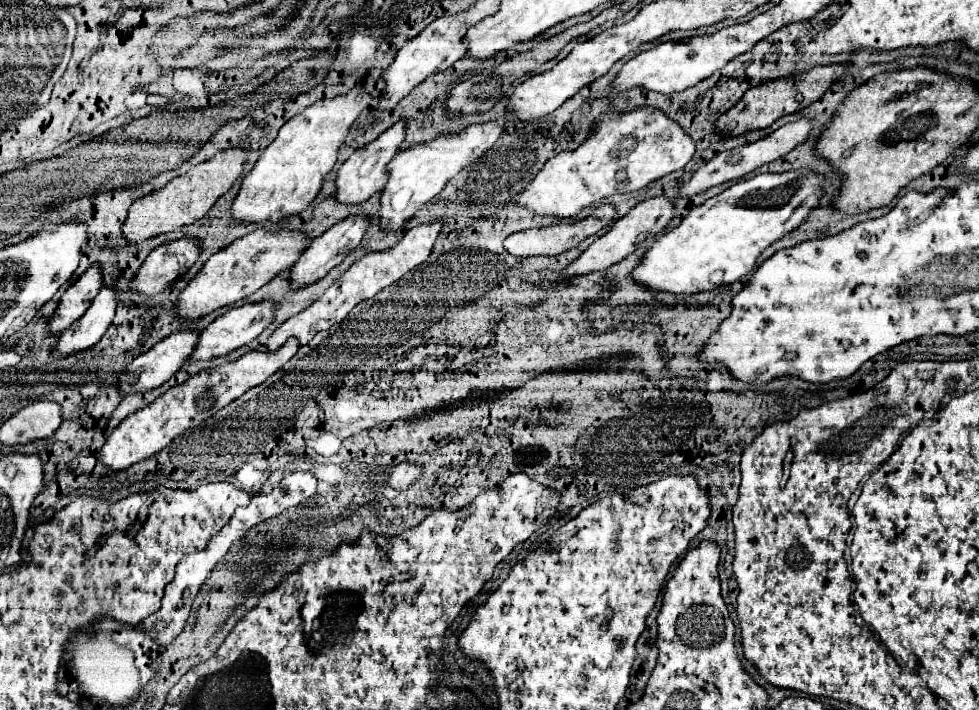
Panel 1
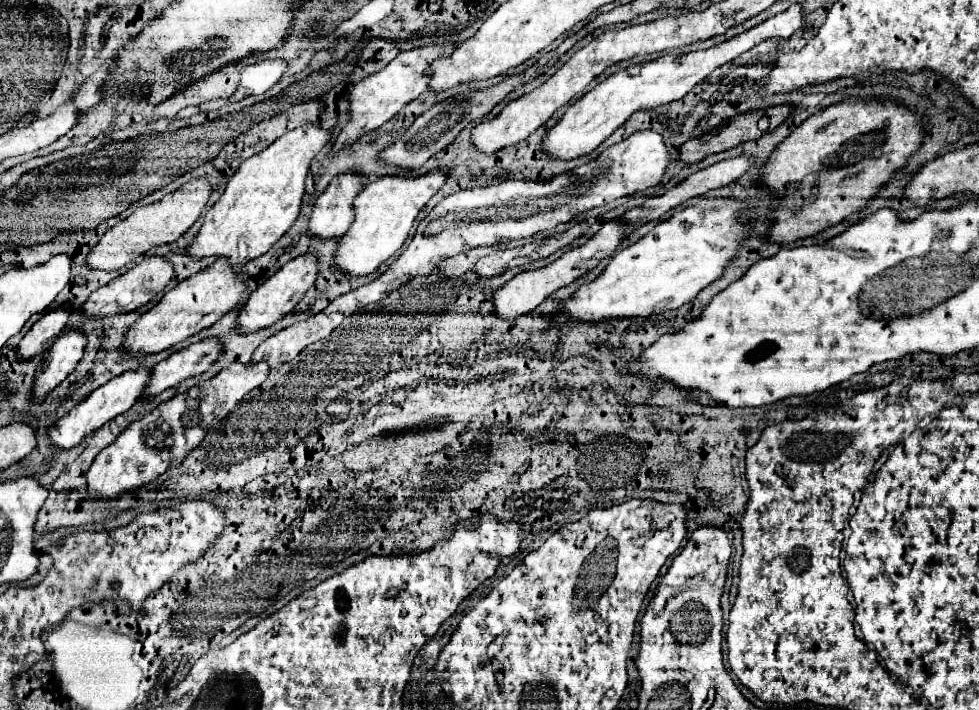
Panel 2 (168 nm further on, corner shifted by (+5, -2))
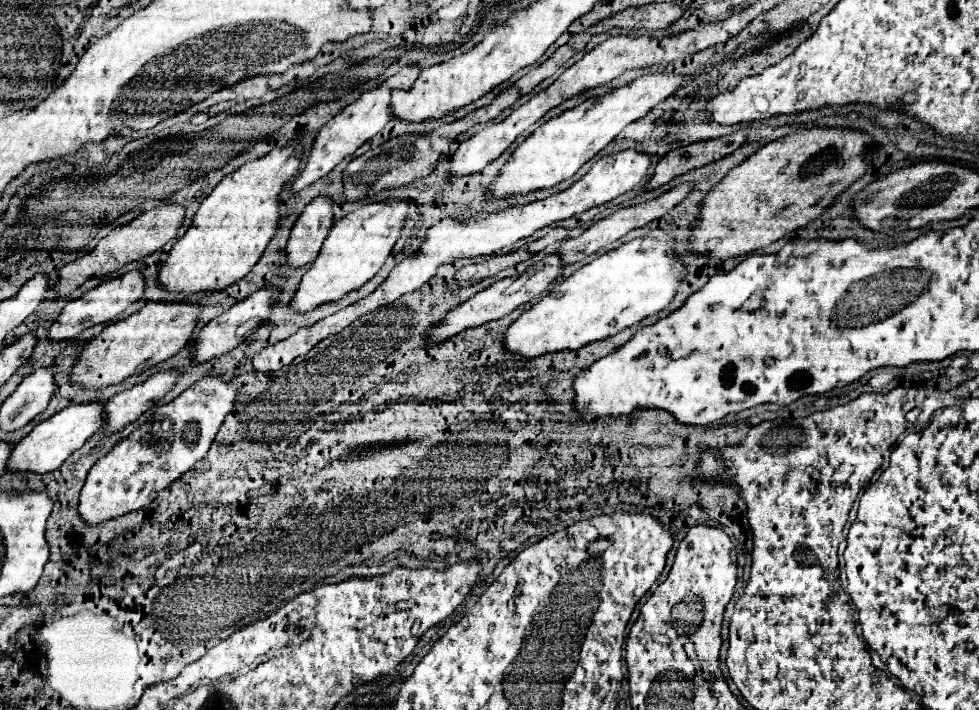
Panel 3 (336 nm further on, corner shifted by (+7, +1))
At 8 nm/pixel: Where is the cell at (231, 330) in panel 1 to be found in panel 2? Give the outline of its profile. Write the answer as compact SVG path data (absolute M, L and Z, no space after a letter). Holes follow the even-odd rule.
M204 339L192 343L180 351L174 351L168 359L160 361L154 371L152 379L142 397L154 397L164 389L176 387L180 381L200 375L208 371L208 367L224 353L224 345L220 339Z

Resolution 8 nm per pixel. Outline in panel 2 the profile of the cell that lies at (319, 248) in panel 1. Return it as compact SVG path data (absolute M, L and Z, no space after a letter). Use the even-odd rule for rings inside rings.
M314 253L300 255L292 261L288 261L276 275L272 275L268 281L264 281L244 303L244 307L240 309L240 317L238 317L240 329L244 333L250 333L250 331L256 331L256 329L262 329L262 327L268 327L268 325L280 321L286 313L290 313L298 305L298 301L314 285L316 277L318 277L318 257Z

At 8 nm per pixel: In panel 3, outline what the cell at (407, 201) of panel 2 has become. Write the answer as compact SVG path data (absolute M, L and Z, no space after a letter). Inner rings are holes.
M388 200L378 204L366 204L362 206L362 210L354 210L346 218L342 218L324 240L320 256L302 276L296 294L290 300L290 308L306 314L322 304L340 300L352 290L362 288L382 268L384 260L392 252L392 246L400 236L408 206L410 202Z

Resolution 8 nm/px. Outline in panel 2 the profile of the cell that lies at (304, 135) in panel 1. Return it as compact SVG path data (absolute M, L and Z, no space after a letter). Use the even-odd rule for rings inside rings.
M306 123L276 139L276 143L260 151L260 155L246 159L228 181L224 195L204 215L204 223L190 243L188 255L196 259L206 255L228 257L236 267L264 255L300 215L310 163L330 141L330 135L332 129L324 129L318 123Z

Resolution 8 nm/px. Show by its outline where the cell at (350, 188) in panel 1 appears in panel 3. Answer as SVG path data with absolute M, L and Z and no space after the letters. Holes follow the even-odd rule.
M318 196L304 208L286 244L286 264L290 268L302 268L318 258L320 246L330 232L332 214L334 206L326 196Z

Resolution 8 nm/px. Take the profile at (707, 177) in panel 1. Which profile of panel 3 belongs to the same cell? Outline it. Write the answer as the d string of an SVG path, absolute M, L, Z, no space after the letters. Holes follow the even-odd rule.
M680 184L680 186L676 186L674 190L658 196L658 198L654 198L654 200L650 200L650 202L644 202L644 204L638 204L638 206L630 206L630 208L622 208L622 210L618 210L616 214L612 214L612 216L608 216L608 218L604 218L604 220L598 220L598 222L592 224L588 230L584 230L580 236L562 242L562 244L556 248L556 254L560 256L562 264L574 264L574 262L578 262L580 256L596 254L600 248L608 246L610 242L616 242L616 240L622 238L626 232L630 232L630 230L634 230L634 228L642 228L642 226L650 224L652 220L662 218L662 216L664 216L668 210L672 210L680 200L684 200L684 198L690 194L690 190L692 190L692 184Z

